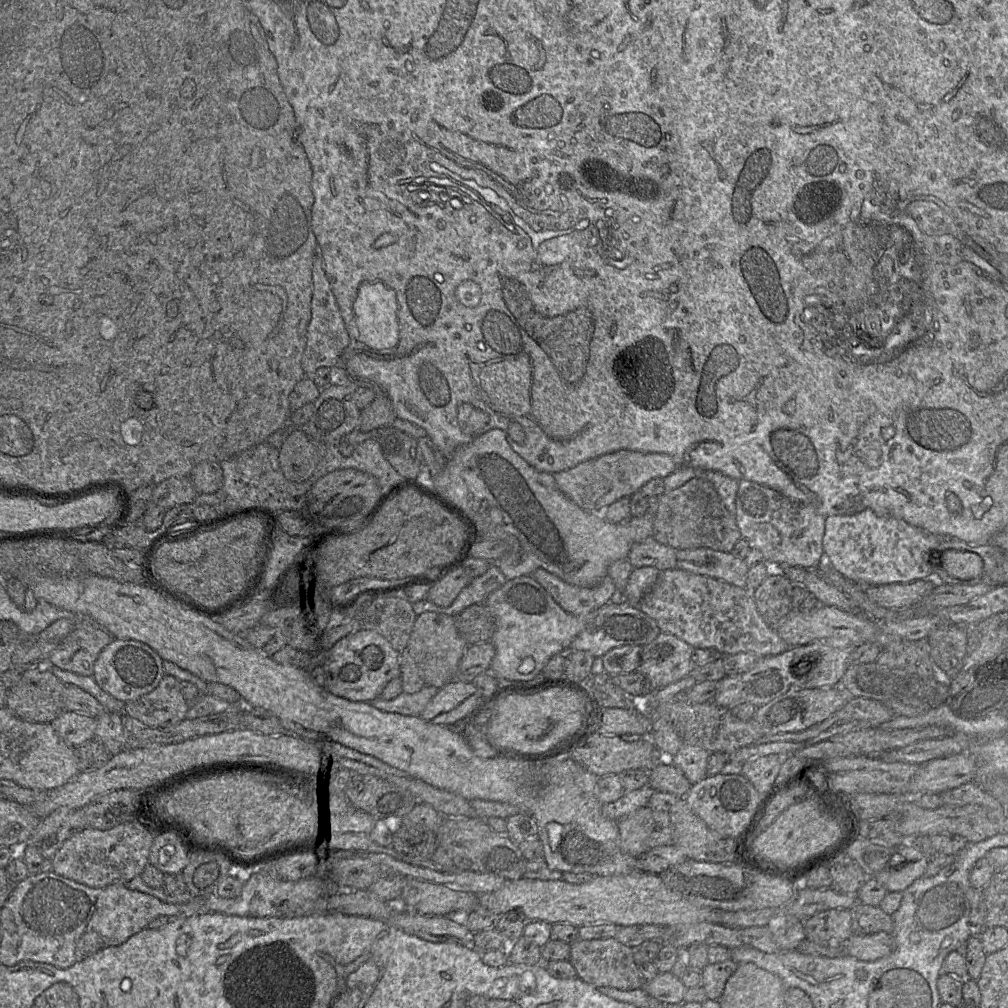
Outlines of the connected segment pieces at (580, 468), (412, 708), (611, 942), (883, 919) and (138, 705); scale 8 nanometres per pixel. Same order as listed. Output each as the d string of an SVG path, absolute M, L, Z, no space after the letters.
M619 450L582 462L553 474L558 488L583 510L602 513L608 506L624 497L631 497L654 478L669 476L678 468L665 453L645 453Z
M425 685L420 691L413 694L402 692L392 700L376 698L369 703L381 711L408 716L420 716L426 705L438 691L439 688L435 686Z
M615 938L577 940L571 944L569 961L575 968L577 977L596 988L611 987L630 991L643 988L646 983L634 961L634 952L634 948Z
M857 903L851 909L852 932L869 935L880 931L892 935L894 924L892 916L879 906Z
M165 674L153 691L126 702L123 714L148 727L165 728L186 719L186 702L179 688L179 680Z

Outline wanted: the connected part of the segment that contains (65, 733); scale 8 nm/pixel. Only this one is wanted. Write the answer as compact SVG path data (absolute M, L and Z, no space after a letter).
M63 711L51 723L57 734L75 748L95 738L96 718L78 712Z

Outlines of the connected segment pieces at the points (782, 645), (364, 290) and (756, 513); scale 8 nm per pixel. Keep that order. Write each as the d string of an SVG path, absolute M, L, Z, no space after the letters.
M678 568L662 571L639 609L652 618L663 633L672 634L694 649L712 648L722 655L738 653L759 657L783 653L790 647L768 627L746 588Z
M383 282L362 283L353 303L356 338L373 351L394 348L399 342L398 303L395 291Z
M741 480L735 498L735 521L751 548L760 550L773 567L790 566L815 569L823 552L825 517L811 506L749 480Z

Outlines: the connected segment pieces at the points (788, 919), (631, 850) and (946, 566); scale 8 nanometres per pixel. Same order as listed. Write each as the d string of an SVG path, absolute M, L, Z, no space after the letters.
M775 915L769 920L767 927L780 951L795 950L806 938L804 920L793 915Z
M641 807L618 820L620 847L633 857L661 845L673 843L669 812Z
M945 550L940 555L941 567L953 578L967 581L983 574L982 558L968 551Z

